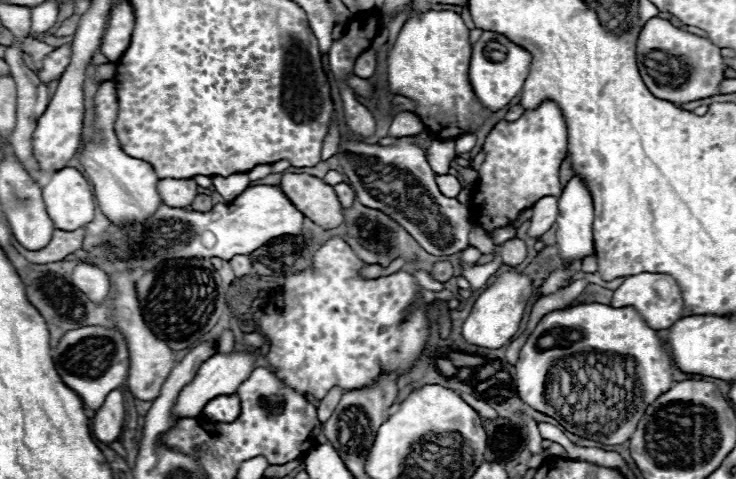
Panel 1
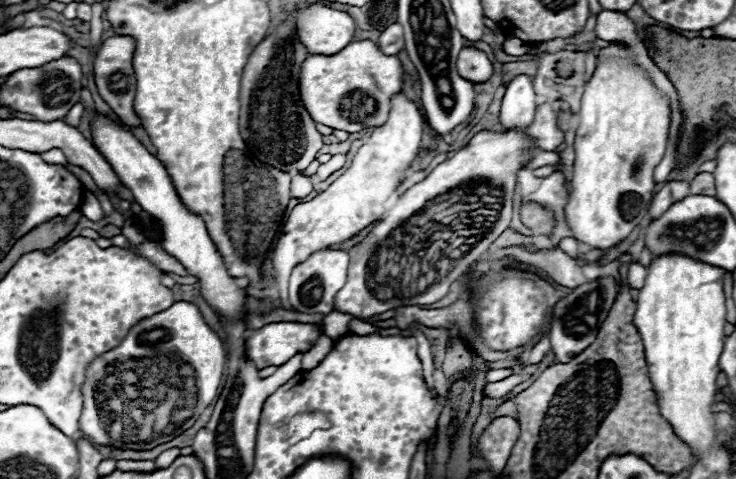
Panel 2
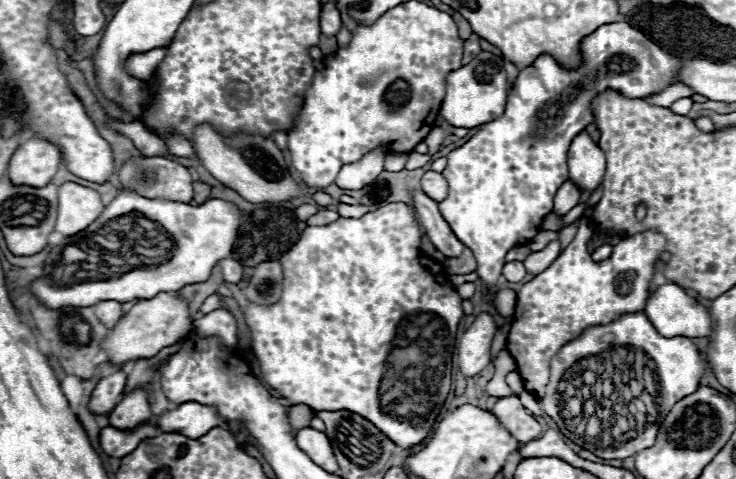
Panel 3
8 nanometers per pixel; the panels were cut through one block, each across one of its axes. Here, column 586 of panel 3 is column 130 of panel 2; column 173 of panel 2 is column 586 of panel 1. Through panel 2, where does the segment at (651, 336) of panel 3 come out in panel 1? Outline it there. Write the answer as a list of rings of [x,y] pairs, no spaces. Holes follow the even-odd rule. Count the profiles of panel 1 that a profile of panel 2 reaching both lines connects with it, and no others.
[[[580,304],[554,310],[540,320],[520,352],[516,364],[516,386],[518,396],[528,406],[556,418],[568,432],[586,440],[616,446],[632,438],[648,404],[652,404],[656,396],[668,392],[674,382],[672,374],[674,362],[664,340],[658,338],[656,330],[650,328],[634,308]],[[544,336],[554,340],[550,348],[538,346],[538,340]],[[576,352],[584,352],[584,404],[572,404],[570,412],[560,412],[546,400],[546,374],[554,360]]]

